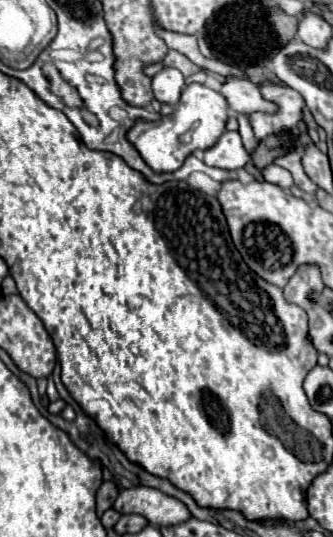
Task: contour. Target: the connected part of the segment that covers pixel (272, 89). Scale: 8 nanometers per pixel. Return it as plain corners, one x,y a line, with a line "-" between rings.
261,82
259,90
265,100
277,106
277,110
273,114
267,112
249,114
249,122
253,126
255,138
259,142
271,134
275,134
281,140
289,138
291,130
303,120
303,106
305,106
303,96
289,86
275,84
275,82

